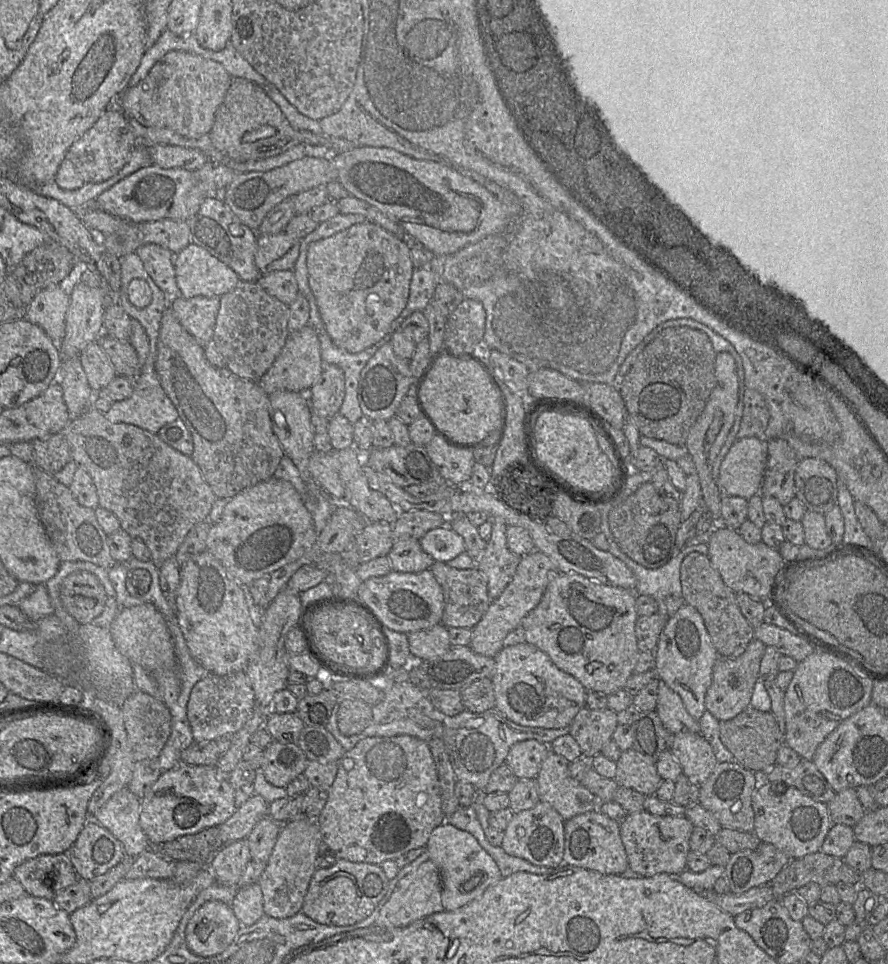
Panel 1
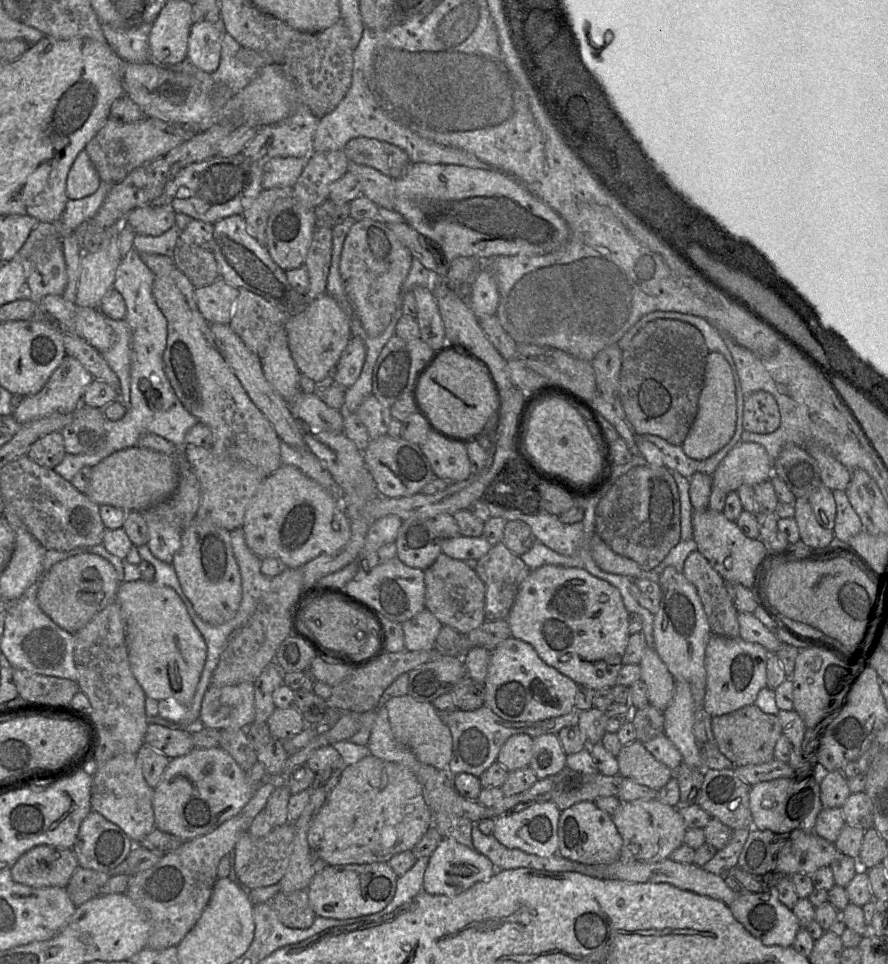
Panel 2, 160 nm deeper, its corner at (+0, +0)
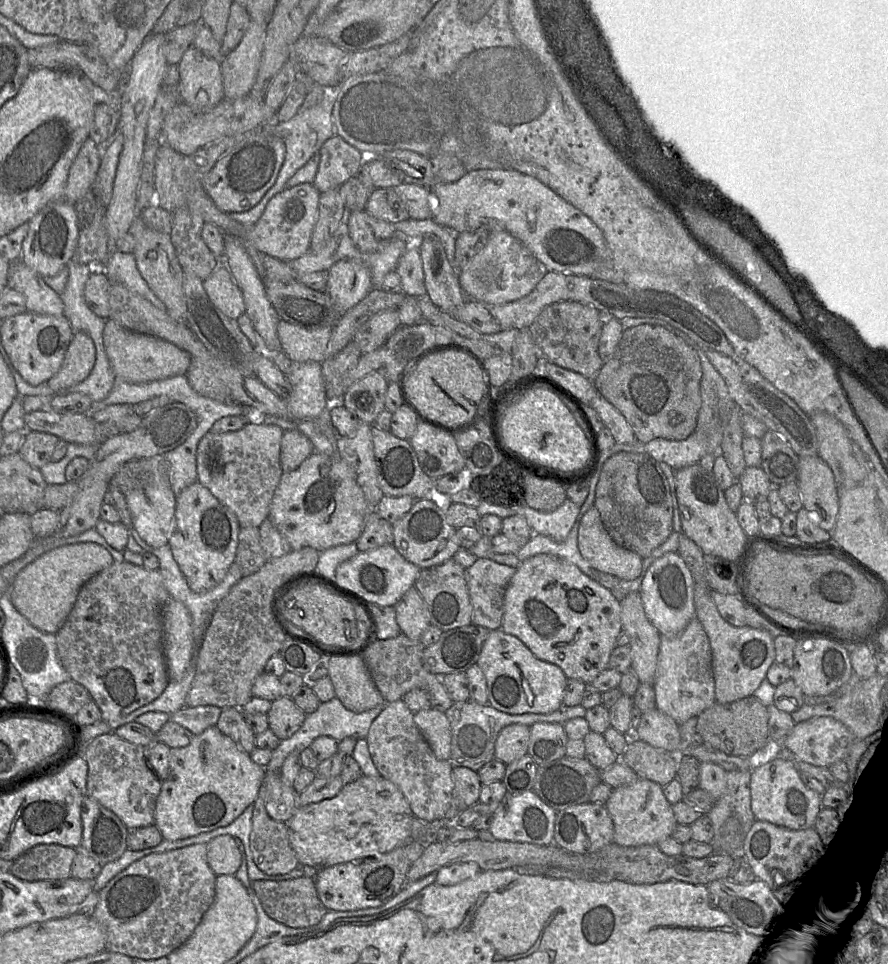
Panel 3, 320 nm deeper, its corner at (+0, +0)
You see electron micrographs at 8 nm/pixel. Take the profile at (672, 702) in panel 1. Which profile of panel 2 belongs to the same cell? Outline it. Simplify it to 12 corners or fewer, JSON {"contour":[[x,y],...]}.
{"contour":[[654,648],[638,664],[649,704],[663,712],[675,679]]}

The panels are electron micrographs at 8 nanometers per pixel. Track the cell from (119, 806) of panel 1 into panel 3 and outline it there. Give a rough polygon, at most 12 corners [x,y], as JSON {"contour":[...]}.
{"contour":[[114,732],[84,747],[87,794],[128,829],[155,823],[162,780]]}

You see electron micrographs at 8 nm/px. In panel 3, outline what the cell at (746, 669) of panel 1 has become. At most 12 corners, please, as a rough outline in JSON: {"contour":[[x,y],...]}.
{"contour":[[706,583],[695,617],[711,647],[715,701],[753,696],[775,662],[774,637],[735,627]]}

